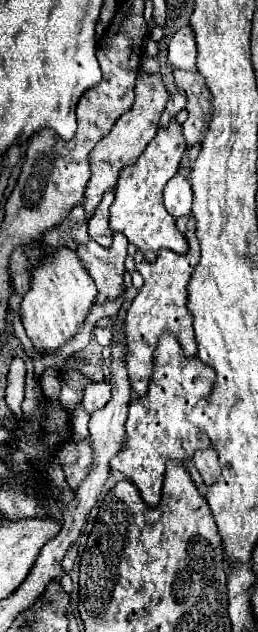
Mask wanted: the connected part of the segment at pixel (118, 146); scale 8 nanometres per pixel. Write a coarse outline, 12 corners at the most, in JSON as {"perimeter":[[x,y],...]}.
{"perimeter":[[139,72],[135,102],[89,154],[87,218],[155,138],[167,94]]}

